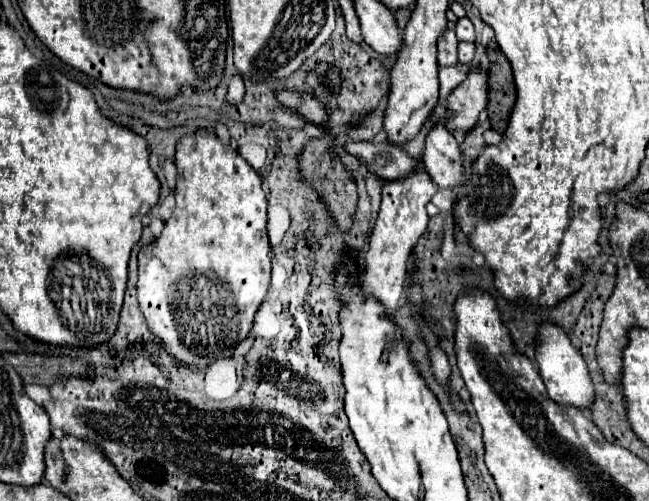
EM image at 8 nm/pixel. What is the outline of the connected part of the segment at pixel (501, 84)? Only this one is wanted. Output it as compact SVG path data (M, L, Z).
M494 40L488 42L486 54L490 58L490 70L488 70L488 118L492 128L502 134L506 130L512 106L516 102L516 88L512 80L512 68L498 48Z

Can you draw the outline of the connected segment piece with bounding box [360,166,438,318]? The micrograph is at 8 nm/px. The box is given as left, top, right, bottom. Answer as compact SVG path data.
M422 166L412 176L388 182L382 188L382 206L376 224L372 228L370 248L364 258L364 276L360 288L364 296L376 298L384 306L384 316L388 318L392 318L394 312L404 302L404 282L408 274L410 252L428 226L426 204L436 194L436 190L438 186L430 180L430 176Z

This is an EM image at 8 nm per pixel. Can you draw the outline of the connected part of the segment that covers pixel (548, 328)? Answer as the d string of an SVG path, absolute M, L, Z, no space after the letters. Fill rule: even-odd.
M544 324L540 328L538 348L536 348L536 362L538 362L538 368L540 368L540 376L544 378L546 390L556 404L576 406L580 410L590 408L594 404L594 384L590 380L588 366L586 366L582 354L572 346L570 338L558 326Z

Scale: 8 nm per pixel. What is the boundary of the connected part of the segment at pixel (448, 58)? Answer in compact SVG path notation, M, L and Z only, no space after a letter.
M446 30L438 40L438 62L440 66L456 66L458 64L458 38L452 30Z

